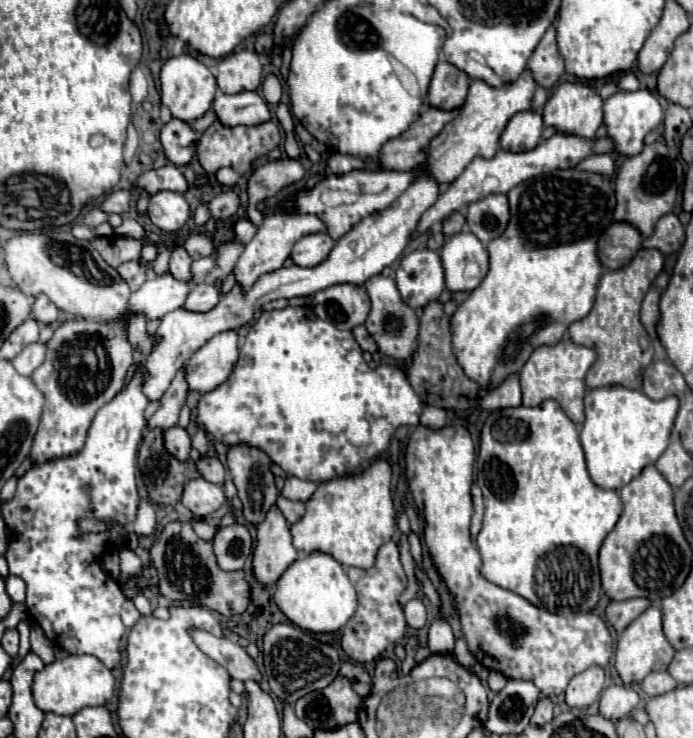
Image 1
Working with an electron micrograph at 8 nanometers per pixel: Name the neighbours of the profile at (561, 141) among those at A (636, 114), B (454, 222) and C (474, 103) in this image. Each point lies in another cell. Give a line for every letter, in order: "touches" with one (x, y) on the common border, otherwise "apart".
A: touches (613, 146)
B: touches (448, 215)
C: touches (471, 161)

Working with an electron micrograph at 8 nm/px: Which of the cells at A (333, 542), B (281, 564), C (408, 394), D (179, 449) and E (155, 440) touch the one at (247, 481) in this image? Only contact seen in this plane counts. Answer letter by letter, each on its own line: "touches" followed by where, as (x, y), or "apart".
A: apart
B: touches (266, 515)
C: touches (256, 448)
D: apart
E: apart

